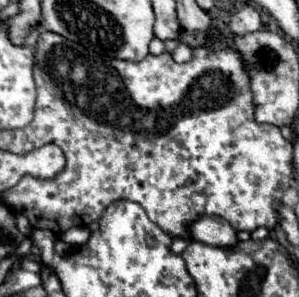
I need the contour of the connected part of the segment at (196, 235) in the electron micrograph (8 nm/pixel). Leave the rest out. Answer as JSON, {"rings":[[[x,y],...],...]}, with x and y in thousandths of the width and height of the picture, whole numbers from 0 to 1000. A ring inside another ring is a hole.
{"rings":[[[666,731],[666,744],[639,758],[639,805],[679,811],[692,825],[779,832],[793,818],[793,778],[773,764],[766,744],[739,731]]]}

